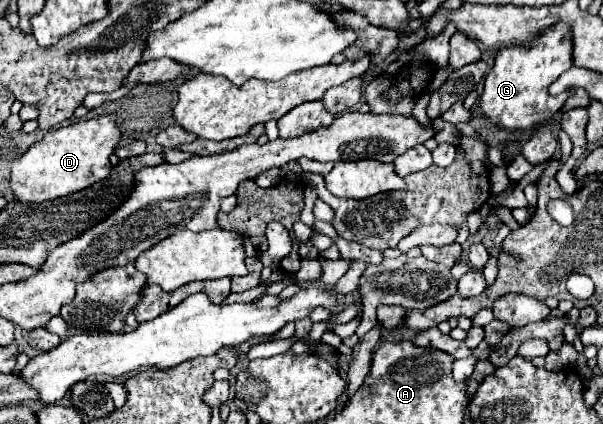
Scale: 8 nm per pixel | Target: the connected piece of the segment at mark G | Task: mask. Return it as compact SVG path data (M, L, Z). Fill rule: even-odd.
M555 24L553 28L543 32L543 36L535 38L533 44L499 48L495 64L487 74L485 88L479 96L479 112L497 130L509 134L533 130L537 124L549 120L563 108L569 94L549 96L547 88L571 66L571 30L567 28L567 24Z

